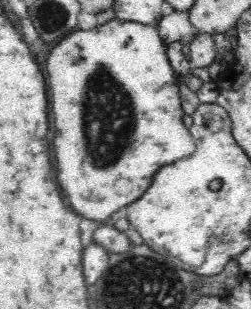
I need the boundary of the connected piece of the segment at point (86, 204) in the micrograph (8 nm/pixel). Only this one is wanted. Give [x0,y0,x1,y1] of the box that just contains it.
[46,18,195,223]

